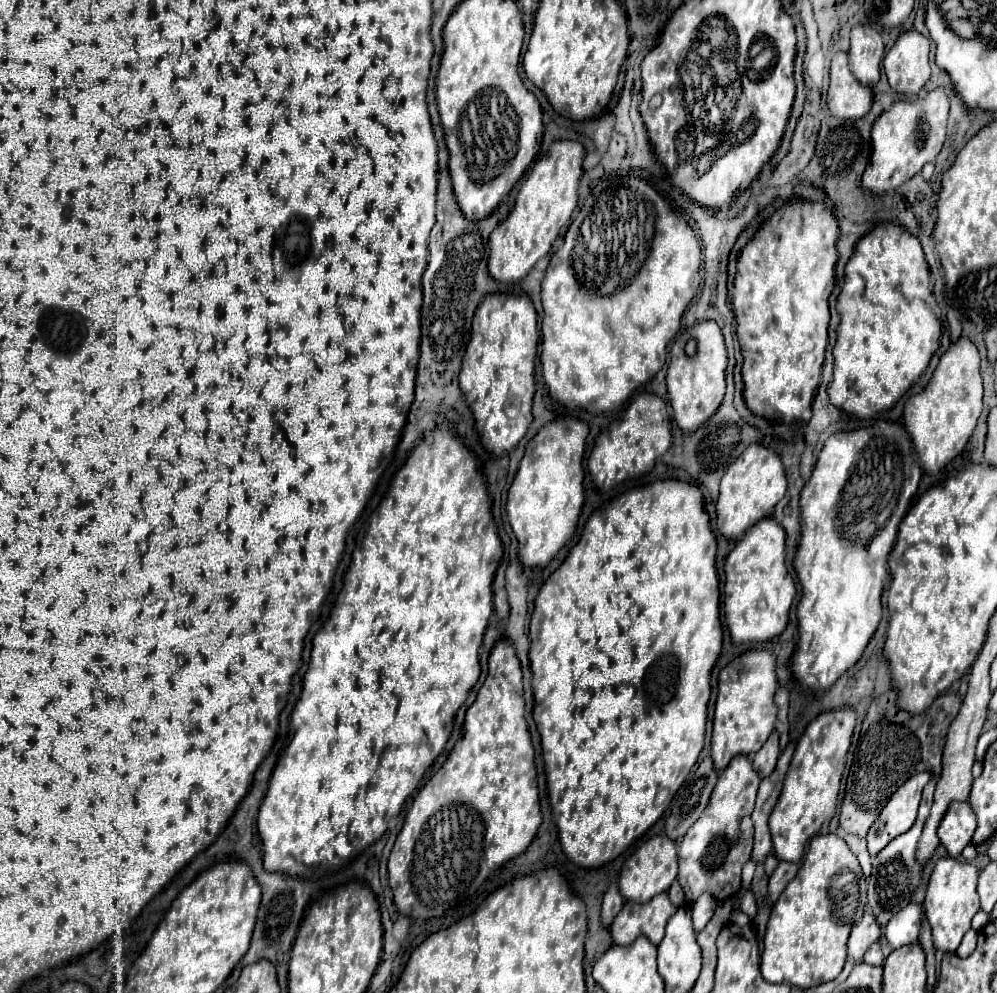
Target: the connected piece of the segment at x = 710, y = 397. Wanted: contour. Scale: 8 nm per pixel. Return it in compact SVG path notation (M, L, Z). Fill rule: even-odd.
M700 321L692 329L688 329L686 333L674 339L666 385L668 385L668 399L674 411L674 421L684 433L696 431L720 407L726 391L724 371L726 371L726 347L724 347L722 331L714 321ZM688 339L694 339L698 347L694 357L688 357L684 353L684 345Z

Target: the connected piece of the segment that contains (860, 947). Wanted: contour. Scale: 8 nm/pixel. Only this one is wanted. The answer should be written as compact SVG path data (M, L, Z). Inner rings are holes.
M866 911L862 921L854 925L850 941L848 941L848 957L852 957L856 963L862 963L862 955L864 951L878 941L882 935L882 927L880 923L874 919L872 911Z

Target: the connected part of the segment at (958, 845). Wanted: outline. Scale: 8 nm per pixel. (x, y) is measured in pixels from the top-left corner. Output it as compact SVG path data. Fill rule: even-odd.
M964 801L950 805L948 813L944 815L938 827L938 837L952 857L960 857L962 849L972 841L974 831L976 831L976 815L970 803Z

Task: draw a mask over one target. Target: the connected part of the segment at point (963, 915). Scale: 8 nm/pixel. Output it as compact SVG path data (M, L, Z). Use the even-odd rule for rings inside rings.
M952 857L938 859L938 863L930 875L926 899L924 899L924 909L926 909L930 927L932 927L932 939L934 939L936 949L940 949L944 953L954 953L958 949L962 937L970 929L972 917L980 909L976 881L978 881L978 869L974 865L962 863Z

